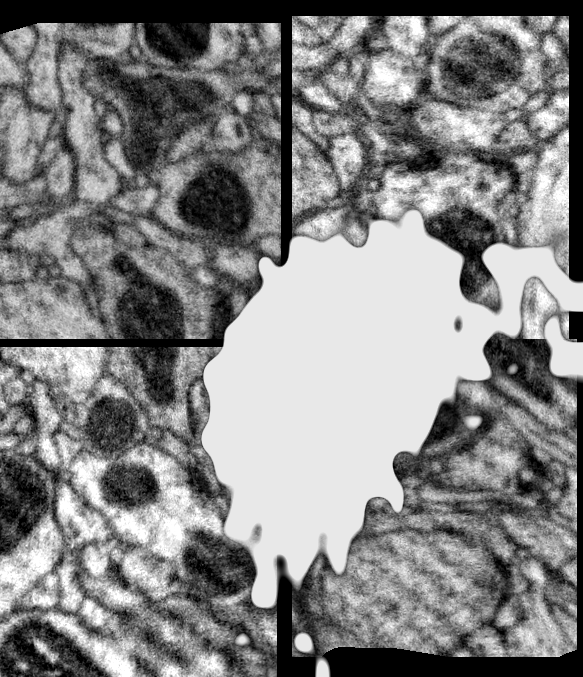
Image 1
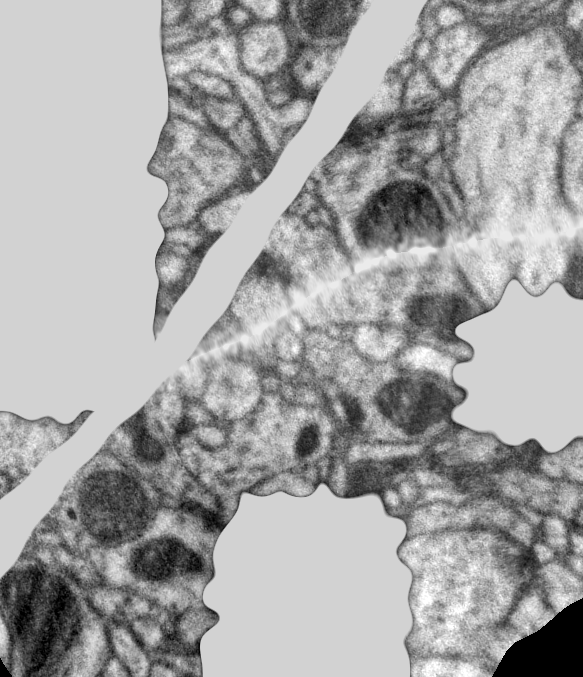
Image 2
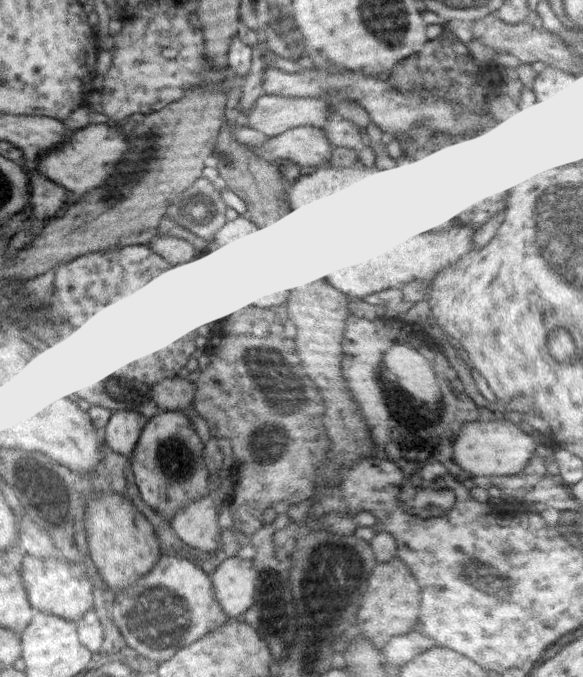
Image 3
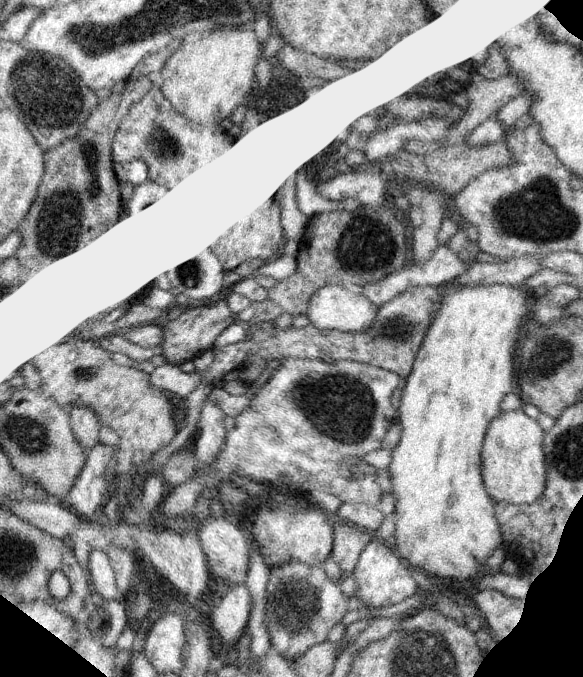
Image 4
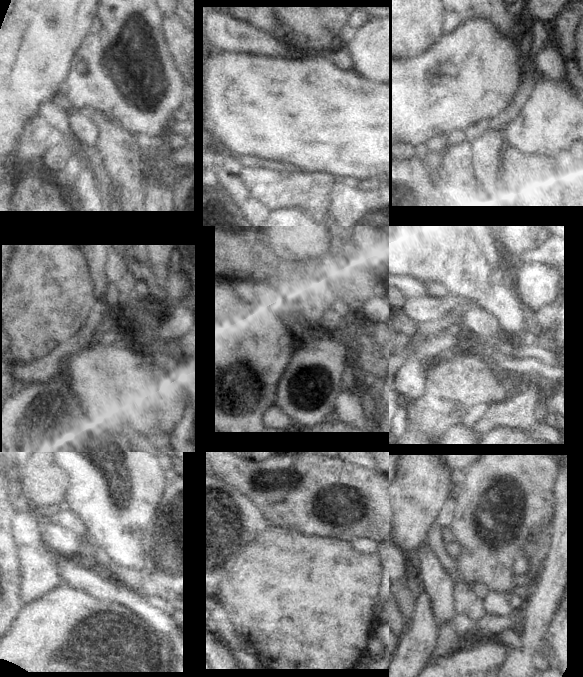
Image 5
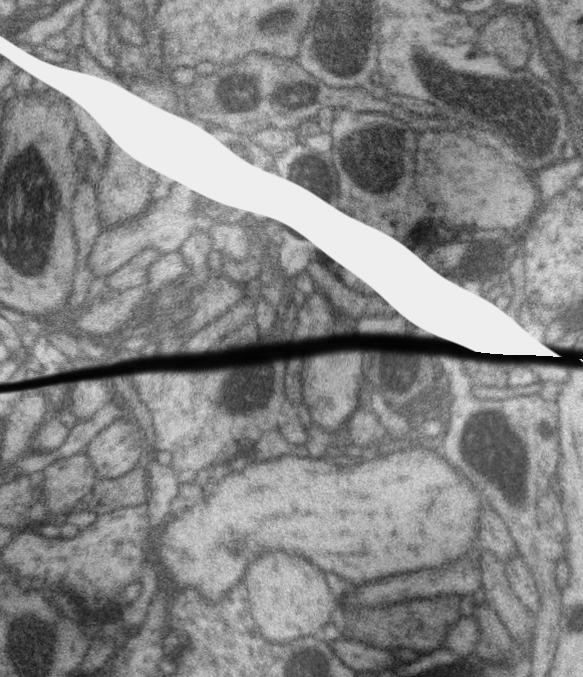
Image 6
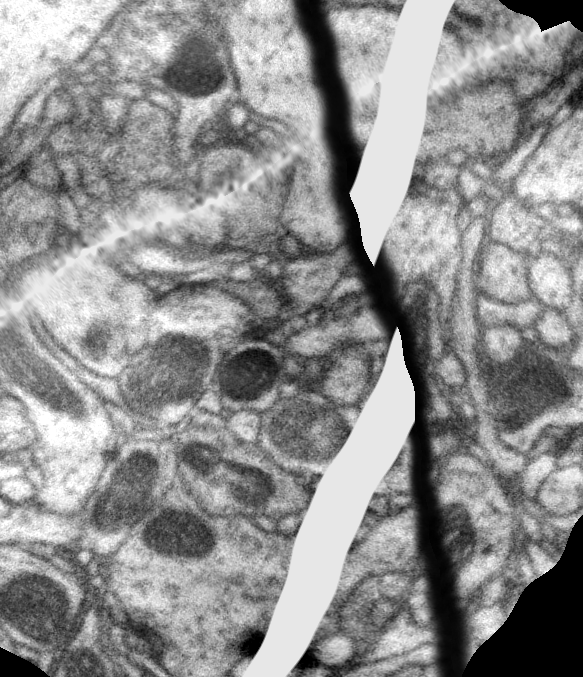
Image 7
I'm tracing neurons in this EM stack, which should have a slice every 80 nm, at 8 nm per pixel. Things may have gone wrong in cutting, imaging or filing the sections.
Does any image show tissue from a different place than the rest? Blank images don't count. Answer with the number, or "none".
3

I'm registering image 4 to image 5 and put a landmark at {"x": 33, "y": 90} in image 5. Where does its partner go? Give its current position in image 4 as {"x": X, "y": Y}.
{"x": 531, "y": 103}

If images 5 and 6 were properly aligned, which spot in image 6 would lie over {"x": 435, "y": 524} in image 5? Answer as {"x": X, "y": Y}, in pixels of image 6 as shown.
{"x": 95, "y": 168}

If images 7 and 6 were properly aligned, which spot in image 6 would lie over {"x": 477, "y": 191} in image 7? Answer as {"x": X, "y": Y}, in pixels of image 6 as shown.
{"x": 171, "y": 490}

